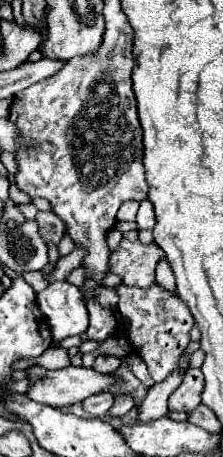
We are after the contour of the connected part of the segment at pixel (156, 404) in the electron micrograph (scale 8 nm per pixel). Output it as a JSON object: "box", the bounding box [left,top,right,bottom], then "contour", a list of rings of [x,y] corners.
{"box":[138,341,200,423],"contour":[[[191,341],[190,345],[184,349],[182,357],[180,357],[178,369],[174,369],[162,383],[156,383],[154,387],[148,389],[146,397],[138,405],[138,421],[140,423],[150,423],[150,421],[156,421],[156,419],[162,419],[162,417],[168,415],[166,401],[168,401],[170,393],[182,383],[184,373],[190,367],[190,357],[199,348],[200,341]]]}

